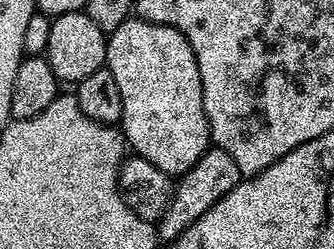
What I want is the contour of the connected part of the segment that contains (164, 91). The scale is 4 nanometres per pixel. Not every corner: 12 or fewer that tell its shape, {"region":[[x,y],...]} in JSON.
{"region":[[132,16],[107,39],[121,133],[181,176],[212,145],[177,28]]}

